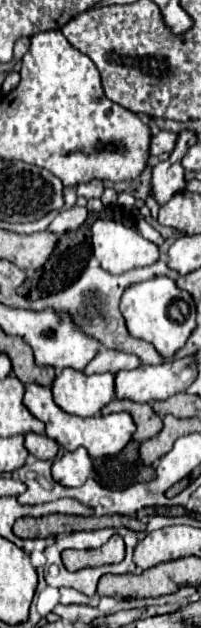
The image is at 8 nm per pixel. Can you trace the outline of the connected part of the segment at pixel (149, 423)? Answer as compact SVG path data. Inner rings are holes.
M112 399L102 411L128 411L136 423L136 441L146 441L162 431L162 419L148 403L134 403L130 399Z

